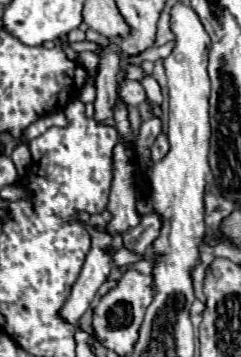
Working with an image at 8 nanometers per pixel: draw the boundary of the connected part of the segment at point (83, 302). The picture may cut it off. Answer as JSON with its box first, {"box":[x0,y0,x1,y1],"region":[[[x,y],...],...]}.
{"box":[60,224,112,324],"region":[[[84,224],[84,227],[90,236],[94,236],[92,240],[92,248],[86,256],[84,268],[76,280],[76,284],[72,286],[72,294],[66,300],[64,308],[60,310],[60,316],[64,320],[68,320],[70,324],[76,324],[80,320],[80,316],[88,310],[90,302],[96,296],[96,290],[102,286],[102,282],[108,278],[110,270],[112,270],[112,258],[106,254],[106,248],[112,242],[112,236],[106,232],[98,232],[92,226]]]}

